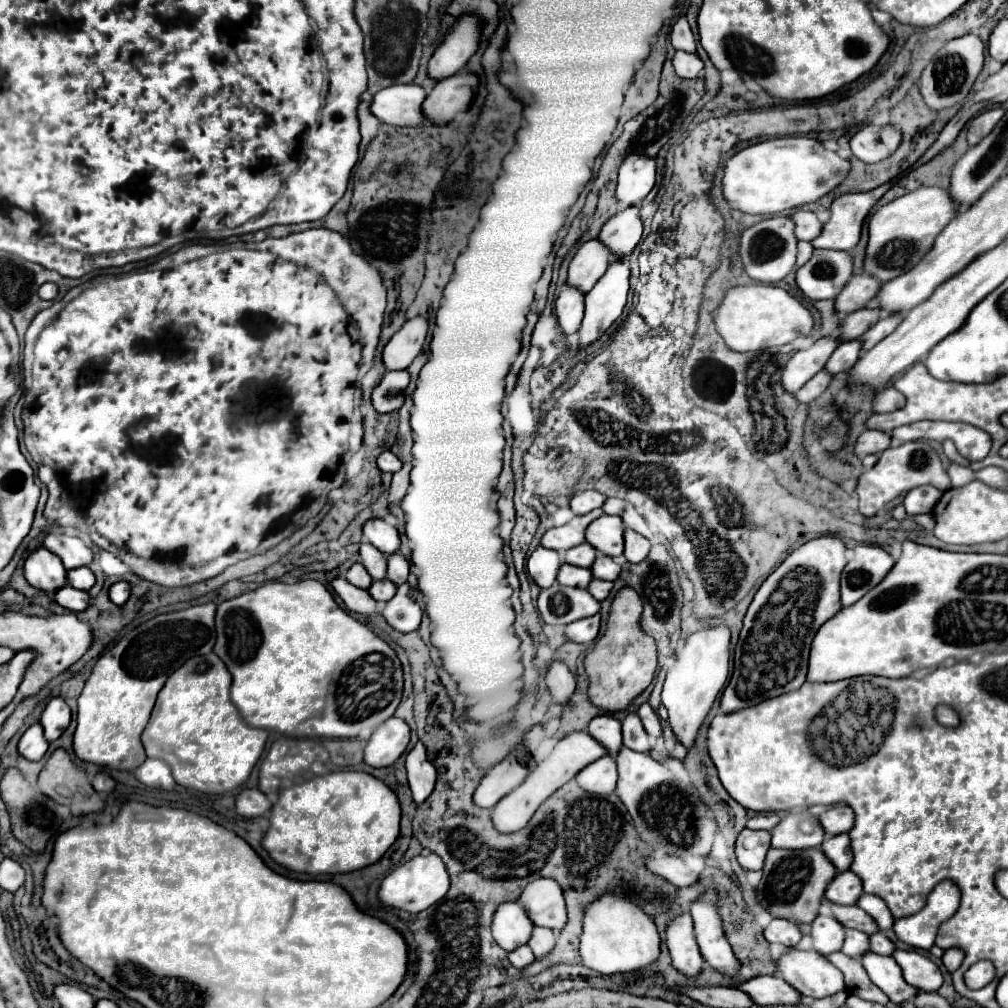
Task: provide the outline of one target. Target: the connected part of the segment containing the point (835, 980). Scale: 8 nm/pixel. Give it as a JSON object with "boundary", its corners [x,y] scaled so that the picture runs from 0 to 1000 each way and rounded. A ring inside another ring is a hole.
{"boundary":[[[785,941],[769,953],[769,959],[771,967],[799,989],[820,989],[838,981],[834,963],[811,943]]]}

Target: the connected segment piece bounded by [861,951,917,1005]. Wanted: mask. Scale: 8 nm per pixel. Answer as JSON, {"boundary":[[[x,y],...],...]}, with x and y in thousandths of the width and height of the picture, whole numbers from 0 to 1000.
{"boundary":[[[862,943],[860,947],[856,947],[854,955],[860,961],[862,969],[866,971],[866,975],[872,981],[876,981],[886,995],[892,997],[896,993],[908,991],[910,981],[902,979],[898,975],[894,959],[890,957],[890,953],[886,949],[876,949],[876,947],[870,947],[870,945]]]}

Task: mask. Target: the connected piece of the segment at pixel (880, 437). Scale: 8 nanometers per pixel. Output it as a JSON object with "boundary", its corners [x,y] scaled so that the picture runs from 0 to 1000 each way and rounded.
{"boundary":[[[860,426],[860,428],[856,428],[854,434],[850,436],[848,449],[850,449],[852,453],[862,451],[862,449],[874,449],[874,447],[878,447],[882,441],[884,441],[882,430],[876,430],[876,428],[870,428],[870,426]]]}

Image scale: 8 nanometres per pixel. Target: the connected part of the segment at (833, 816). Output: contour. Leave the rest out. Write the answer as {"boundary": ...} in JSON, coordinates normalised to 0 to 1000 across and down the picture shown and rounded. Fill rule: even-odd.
{"boundary":[[[824,801],[818,807],[813,809],[813,816],[818,822],[820,828],[832,828],[832,826],[842,826],[846,816],[848,816],[848,807],[844,801]]]}

